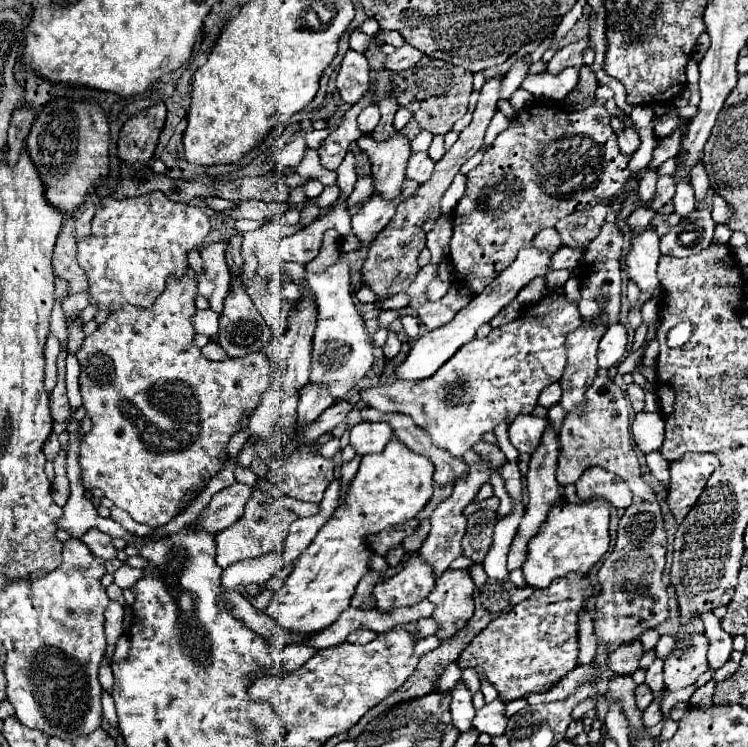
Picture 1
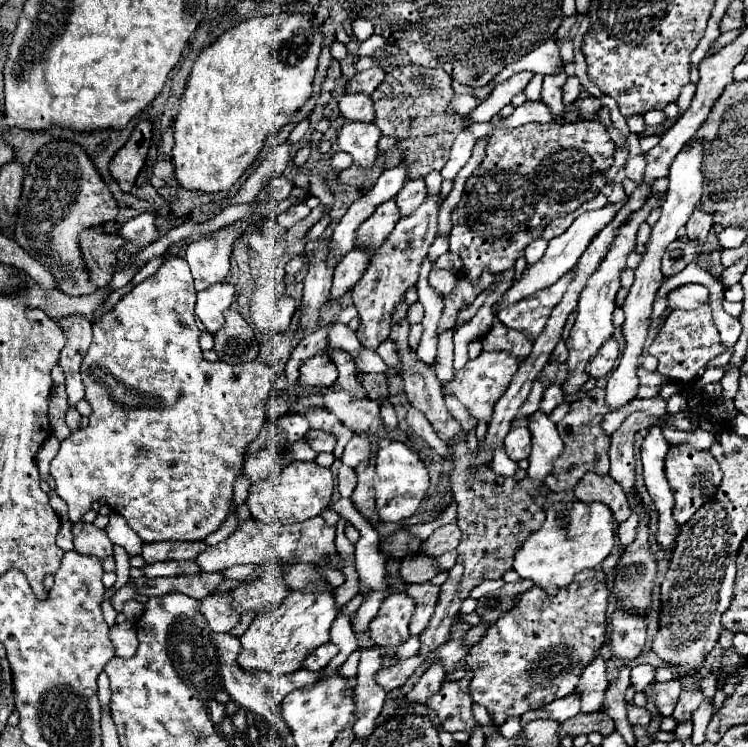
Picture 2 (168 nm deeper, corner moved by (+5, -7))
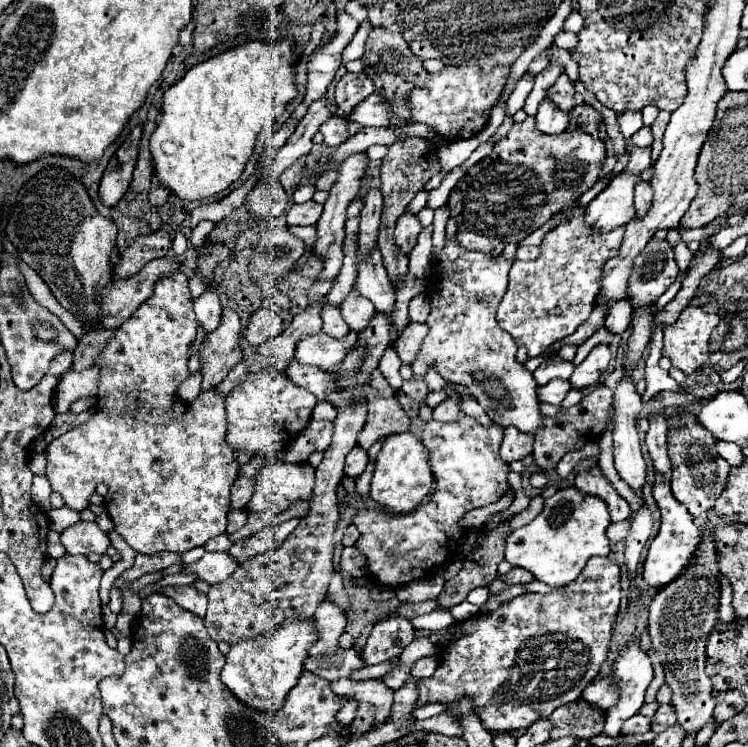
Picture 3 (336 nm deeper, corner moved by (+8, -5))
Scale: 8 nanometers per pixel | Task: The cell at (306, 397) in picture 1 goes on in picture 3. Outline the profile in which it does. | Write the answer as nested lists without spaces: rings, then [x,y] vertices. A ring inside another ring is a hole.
[[[352,330],[343,339],[332,339],[322,331],[316,335],[308,335],[296,343],[296,359],[324,371],[334,371],[334,367],[338,367],[338,363],[346,357],[357,338],[358,333]]]

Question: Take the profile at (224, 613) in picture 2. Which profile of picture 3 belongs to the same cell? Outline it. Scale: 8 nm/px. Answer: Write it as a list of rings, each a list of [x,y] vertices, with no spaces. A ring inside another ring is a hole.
[[[188,585],[188,587],[164,587],[162,589],[164,595],[168,595],[170,599],[174,599],[176,605],[180,605],[182,609],[198,615],[198,617],[204,617],[206,615],[206,595],[196,591],[194,585]]]

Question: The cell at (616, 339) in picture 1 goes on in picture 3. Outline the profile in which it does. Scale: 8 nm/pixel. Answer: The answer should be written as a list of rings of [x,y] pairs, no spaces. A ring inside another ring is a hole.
[[[596,345],[590,355],[574,369],[572,377],[570,377],[570,383],[572,383],[572,389],[586,389],[590,385],[594,385],[600,375],[608,369],[608,363],[610,363],[610,347],[608,345]]]

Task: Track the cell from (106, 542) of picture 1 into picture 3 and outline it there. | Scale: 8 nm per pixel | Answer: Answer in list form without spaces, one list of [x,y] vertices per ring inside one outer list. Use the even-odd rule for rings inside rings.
[[[80,521],[60,533],[60,541],[70,555],[88,555],[88,553],[106,553],[110,547],[108,535],[96,525],[88,521]]]

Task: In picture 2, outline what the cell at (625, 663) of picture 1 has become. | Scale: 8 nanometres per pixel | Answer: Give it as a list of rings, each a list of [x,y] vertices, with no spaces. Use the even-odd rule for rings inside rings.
[[[575,691],[575,693],[569,693],[567,697],[561,697],[557,699],[557,721],[565,721],[573,715],[577,715],[581,711],[581,695]]]

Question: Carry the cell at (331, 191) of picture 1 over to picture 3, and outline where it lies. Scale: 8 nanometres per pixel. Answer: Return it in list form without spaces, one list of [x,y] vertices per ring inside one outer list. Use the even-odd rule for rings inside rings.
[[[308,201],[308,203],[302,203],[302,205],[292,205],[288,209],[286,221],[290,225],[316,225],[320,215],[322,215],[322,205]]]

